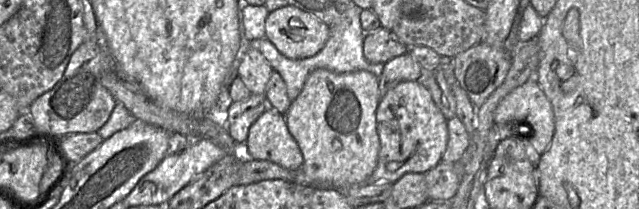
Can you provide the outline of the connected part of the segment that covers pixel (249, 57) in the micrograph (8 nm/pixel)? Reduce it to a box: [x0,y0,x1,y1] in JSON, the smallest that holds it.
[237,46,273,95]

